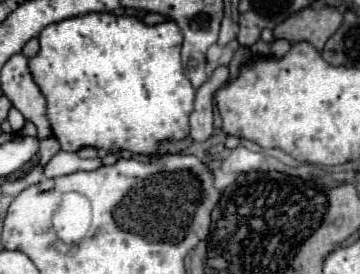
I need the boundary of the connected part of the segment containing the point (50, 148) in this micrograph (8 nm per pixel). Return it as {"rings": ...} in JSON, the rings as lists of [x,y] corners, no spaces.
{"rings":[[[48,137],[48,139],[40,141],[40,165],[44,167],[58,151],[60,151],[60,145],[56,143],[54,137]]]}

